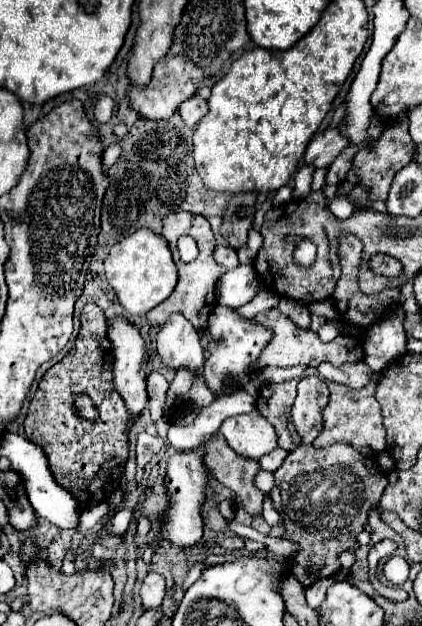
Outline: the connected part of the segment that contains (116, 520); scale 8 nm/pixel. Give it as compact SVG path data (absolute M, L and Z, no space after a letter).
M120 509L116 515L112 515L110 523L106 521L106 523L102 525L102 529L106 529L106 531L108 531L108 533L112 533L112 535L122 535L122 533L128 529L130 515L132 515L132 511L130 511L130 509Z

